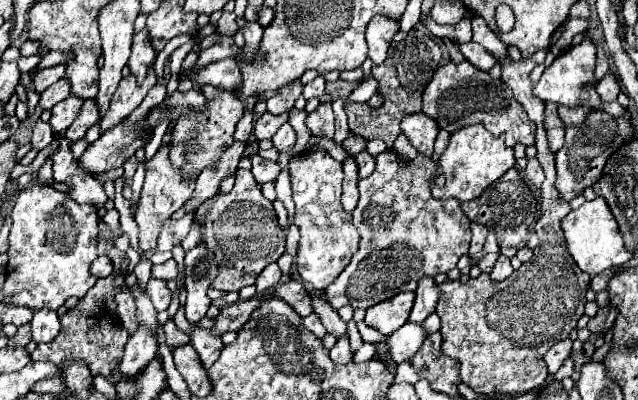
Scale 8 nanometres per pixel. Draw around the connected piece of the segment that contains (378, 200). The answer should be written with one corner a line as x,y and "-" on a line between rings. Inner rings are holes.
386,150
376,158
376,170
368,178
362,178
358,182
360,202
352,212
352,222
360,232
360,250
352,256
352,262
346,266
340,278
336,278
336,282
332,282
332,286
326,286
324,290
326,300
334,310
346,304
366,310
396,296
398,292
416,290
416,284
422,276
450,272
452,268
456,268
458,258
462,254
468,254
472,238
470,218
464,216
460,202
454,202
454,198
436,200
430,194
430,180
436,174
436,168
438,164
424,154
418,154
414,160
402,164
394,152

